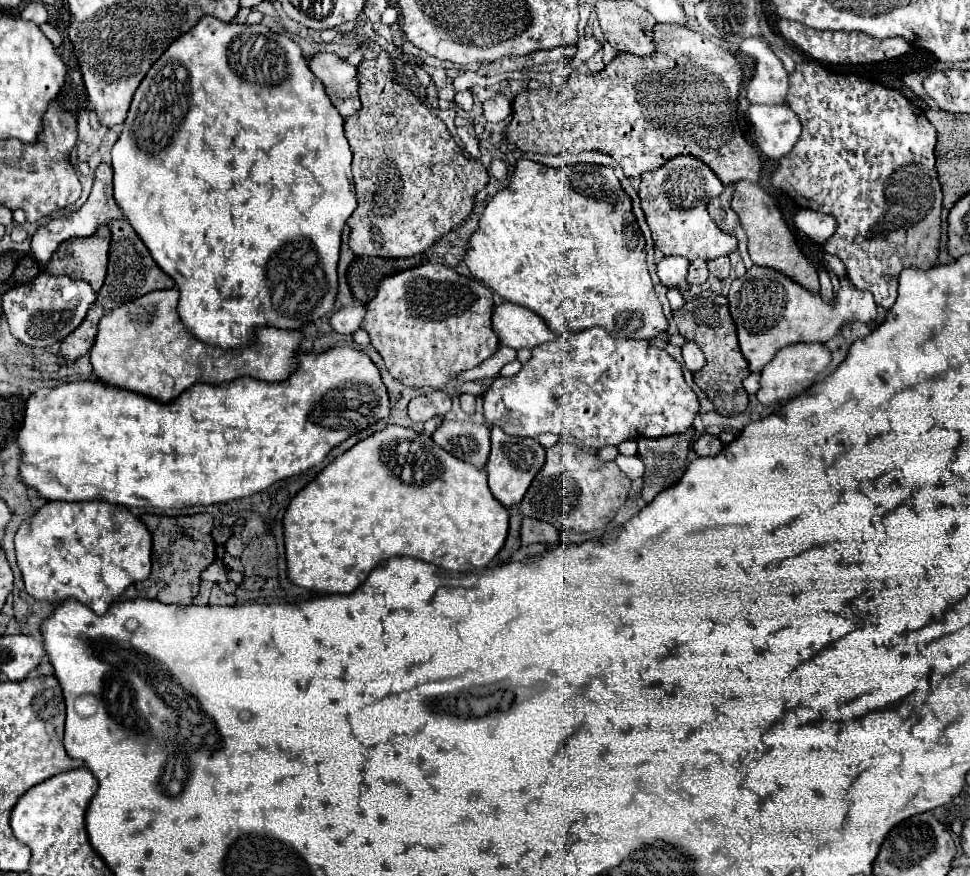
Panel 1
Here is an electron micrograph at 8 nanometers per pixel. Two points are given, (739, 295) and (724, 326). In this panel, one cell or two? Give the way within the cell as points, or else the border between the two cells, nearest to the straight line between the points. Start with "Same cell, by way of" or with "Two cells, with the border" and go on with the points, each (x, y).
Two cells, with the border (727, 297), (730, 315), (736, 324), (740, 349), (746, 361), (748, 361), (751, 371)

